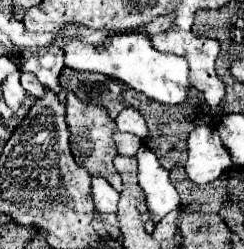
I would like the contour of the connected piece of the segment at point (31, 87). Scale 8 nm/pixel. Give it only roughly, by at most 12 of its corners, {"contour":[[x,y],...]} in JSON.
{"contour":[[22,74],[22,88],[34,96],[44,96],[44,86],[32,74]]}

